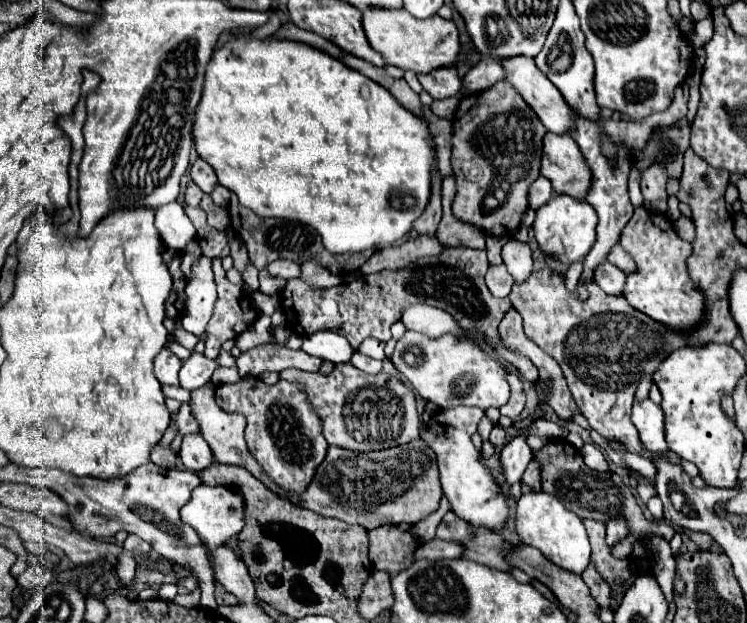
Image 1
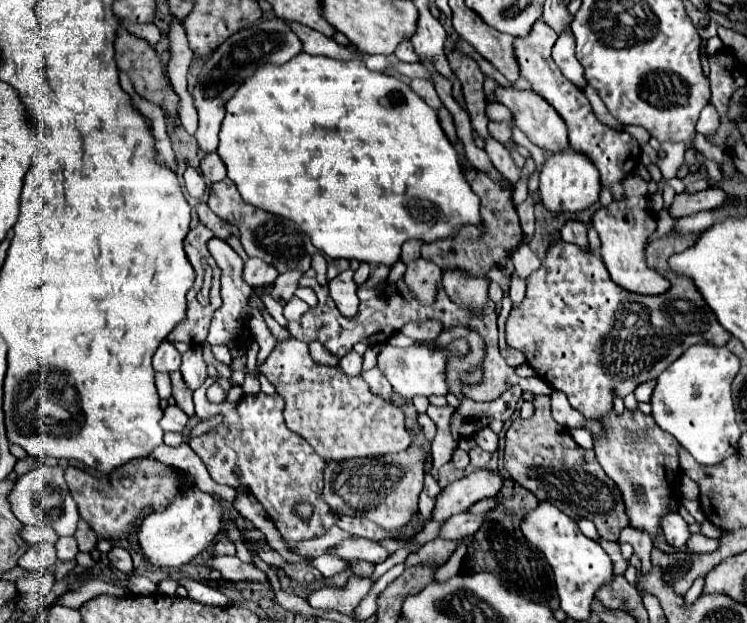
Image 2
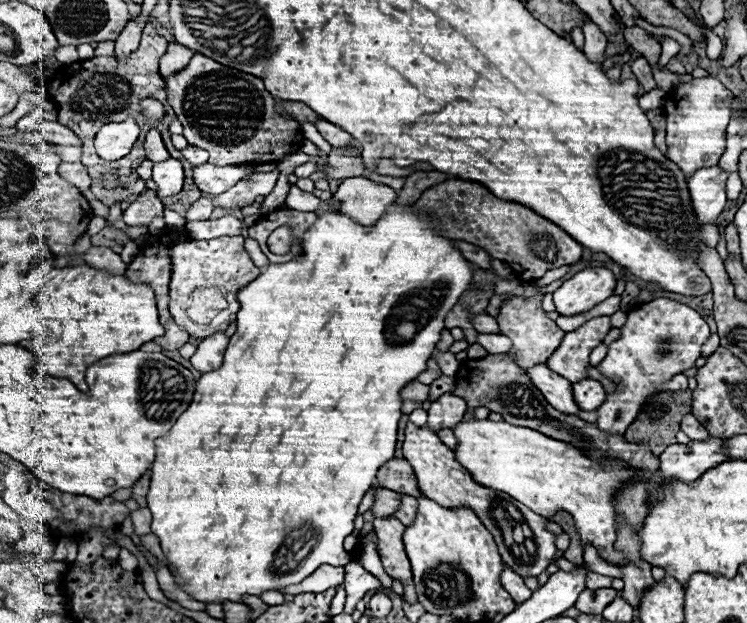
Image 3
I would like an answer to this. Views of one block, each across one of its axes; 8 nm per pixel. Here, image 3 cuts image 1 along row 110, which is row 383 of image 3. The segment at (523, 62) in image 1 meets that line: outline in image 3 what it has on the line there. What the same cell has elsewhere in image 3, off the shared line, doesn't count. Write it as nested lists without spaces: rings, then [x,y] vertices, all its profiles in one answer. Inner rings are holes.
[[[548,366],[528,368],[526,374],[530,376],[530,380],[536,384],[536,388],[546,396],[546,400],[556,410],[560,410],[564,414],[578,414],[580,412],[580,408],[574,400],[574,394],[572,394],[572,384],[566,378],[558,376]]]

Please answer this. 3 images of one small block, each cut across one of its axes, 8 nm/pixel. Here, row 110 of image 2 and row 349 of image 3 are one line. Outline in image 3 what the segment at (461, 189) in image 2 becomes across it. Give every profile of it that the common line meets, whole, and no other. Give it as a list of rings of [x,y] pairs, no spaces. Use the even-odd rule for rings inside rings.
[[[390,204],[386,208],[386,214],[372,226],[362,226],[340,212],[324,212],[300,238],[302,254],[298,258],[264,266],[264,272],[256,280],[238,290],[238,328],[228,342],[222,366],[218,370],[202,374],[202,378],[196,382],[196,392],[188,410],[178,418],[178,422],[166,436],[156,440],[158,454],[152,464],[150,490],[146,496],[148,508],[154,516],[152,534],[160,538],[160,546],[166,558],[172,566],[176,566],[176,584],[194,600],[216,604],[222,604],[224,600],[240,602],[244,594],[260,596],[266,590],[278,590],[290,584],[298,584],[306,576],[316,572],[322,564],[346,566],[352,560],[342,542],[348,534],[352,534],[358,506],[364,494],[370,490],[378,470],[394,458],[398,420],[402,416],[400,388],[414,382],[418,374],[426,370],[426,362],[430,360],[440,340],[440,332],[446,328],[444,318],[454,308],[462,292],[466,292],[474,274],[472,262],[468,262],[460,254],[450,238],[440,234],[440,224],[436,224],[428,212],[414,210],[414,204]],[[306,524],[310,524],[318,532],[316,544],[312,552],[302,562],[298,562],[298,566],[284,570],[282,566],[286,566],[286,562],[278,558],[278,550],[282,548],[290,532],[300,530]]]

